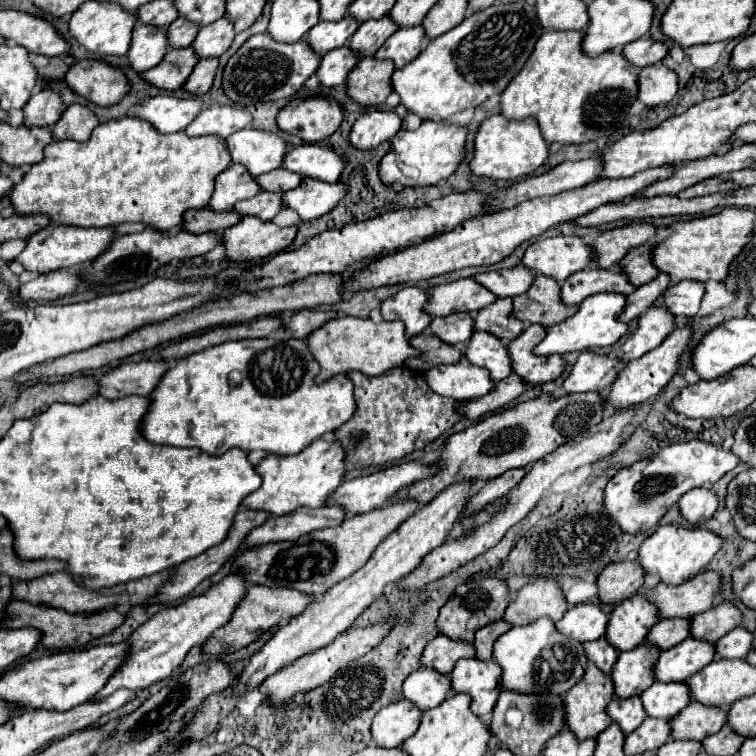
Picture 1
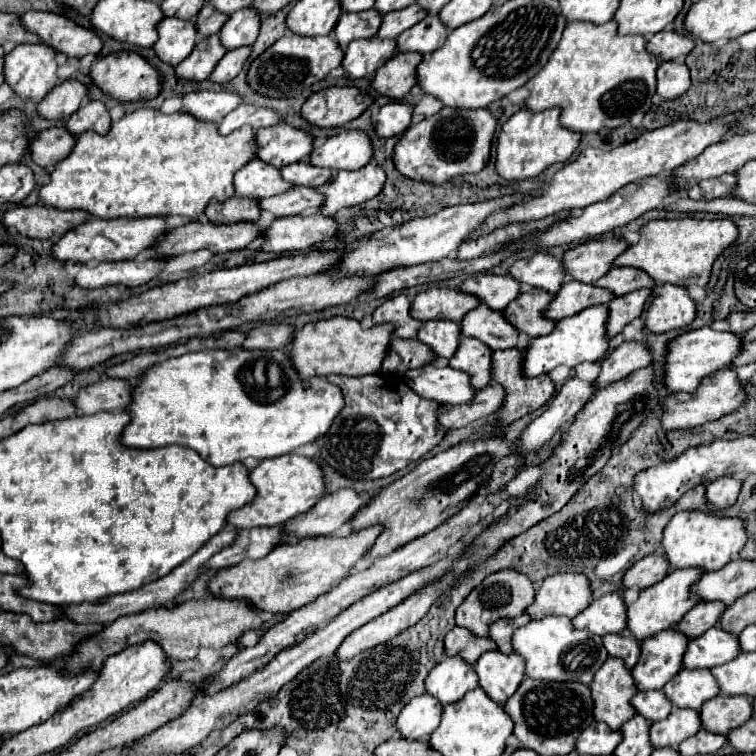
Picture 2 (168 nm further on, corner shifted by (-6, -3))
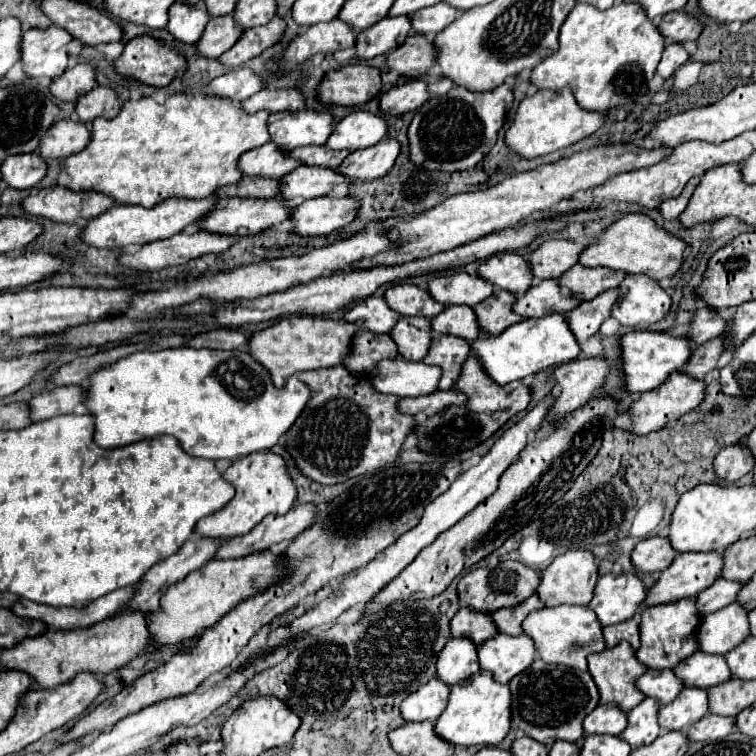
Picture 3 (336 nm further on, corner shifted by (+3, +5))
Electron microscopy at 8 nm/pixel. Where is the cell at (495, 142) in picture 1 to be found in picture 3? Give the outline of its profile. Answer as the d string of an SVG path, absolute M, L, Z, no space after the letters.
M569 88L557 92L535 92L525 96L513 116L511 126L505 132L505 146L521 158L537 158L555 150L563 150L587 136L601 126L601 112L585 112L573 100Z

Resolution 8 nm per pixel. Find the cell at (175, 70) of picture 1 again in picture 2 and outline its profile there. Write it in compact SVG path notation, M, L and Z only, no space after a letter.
M218 34L202 38L196 44L194 52L176 66L176 74L184 80L190 80L190 78L206 80L226 52L228 50L222 48L222 42L218 40Z

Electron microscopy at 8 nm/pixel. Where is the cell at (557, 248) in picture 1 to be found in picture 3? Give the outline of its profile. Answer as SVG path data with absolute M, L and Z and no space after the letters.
M511 252L493 254L479 266L477 272L491 284L509 290L515 296L523 296L535 280L529 260Z

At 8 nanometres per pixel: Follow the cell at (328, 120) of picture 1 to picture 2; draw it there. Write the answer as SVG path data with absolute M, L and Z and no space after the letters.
M332 86L312 94L302 106L302 116L320 128L342 126L372 106L374 98L354 86Z

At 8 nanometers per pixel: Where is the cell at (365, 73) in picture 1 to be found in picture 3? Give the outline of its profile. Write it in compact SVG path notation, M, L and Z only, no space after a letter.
M411 34L399 48L389 52L385 58L389 70L395 70L403 78L415 80L425 76L425 72L435 64L435 48L425 36Z

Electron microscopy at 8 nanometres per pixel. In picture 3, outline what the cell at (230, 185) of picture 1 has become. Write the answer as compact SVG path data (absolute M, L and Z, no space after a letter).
M267 142L259 148L253 148L239 158L239 170L247 176L263 176L263 178L275 178L287 176L297 168L297 160L289 158L285 150L277 148L275 144Z

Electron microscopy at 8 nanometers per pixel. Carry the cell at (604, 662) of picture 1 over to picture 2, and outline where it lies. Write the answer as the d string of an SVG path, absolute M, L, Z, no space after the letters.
M628 632L606 634L602 640L604 640L604 648L608 650L610 656L622 658L626 662L626 668L634 668L634 664L638 662L638 656L640 656L640 642L632 634L628 634Z

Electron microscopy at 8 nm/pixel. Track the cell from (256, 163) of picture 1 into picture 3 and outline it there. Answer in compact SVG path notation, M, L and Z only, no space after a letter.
M277 112L267 120L271 142L283 150L323 144L333 130L333 116L327 112Z

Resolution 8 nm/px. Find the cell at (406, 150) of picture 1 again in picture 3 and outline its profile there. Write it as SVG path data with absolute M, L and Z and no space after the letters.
M507 84L495 88L493 92L469 92L465 88L451 88L443 96L429 98L421 108L417 108L409 128L409 158L413 164L427 170L469 170L479 164L479 160L493 148L497 132L503 126L505 110L513 102L513 92Z

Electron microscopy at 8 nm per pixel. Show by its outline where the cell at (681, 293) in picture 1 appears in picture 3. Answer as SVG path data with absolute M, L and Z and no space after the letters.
M639 274L627 276L619 286L619 300L613 306L613 318L625 328L645 328L665 318L671 310L671 296L657 280Z

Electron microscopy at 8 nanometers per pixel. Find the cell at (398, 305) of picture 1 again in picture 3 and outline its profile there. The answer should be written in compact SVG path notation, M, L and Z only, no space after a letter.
M369 296L357 302L347 314L345 320L363 326L363 330L371 330L377 334L389 334L399 320L399 312L391 310L383 296Z

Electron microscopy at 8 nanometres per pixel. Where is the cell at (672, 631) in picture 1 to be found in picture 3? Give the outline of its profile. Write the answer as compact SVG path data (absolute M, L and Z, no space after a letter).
M717 578L707 590L697 594L697 612L701 616L707 616L711 612L717 612L717 610L733 604L739 590L741 590L741 584Z

